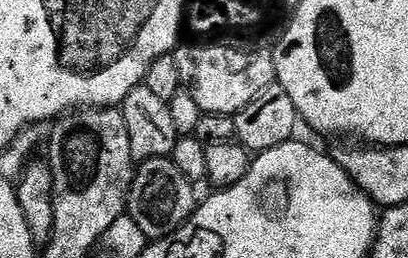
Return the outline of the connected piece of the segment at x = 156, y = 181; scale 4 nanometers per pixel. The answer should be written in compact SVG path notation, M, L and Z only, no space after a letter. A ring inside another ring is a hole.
M172 156L147 159L136 166L133 174L127 215L139 226L139 231L143 231L143 235L147 239L170 237L176 229L183 227L187 223L187 219L197 210L199 196L197 197L197 193L193 189L196 189L194 182L189 181L187 175L183 175L183 171L179 171L179 167L175 167Z

